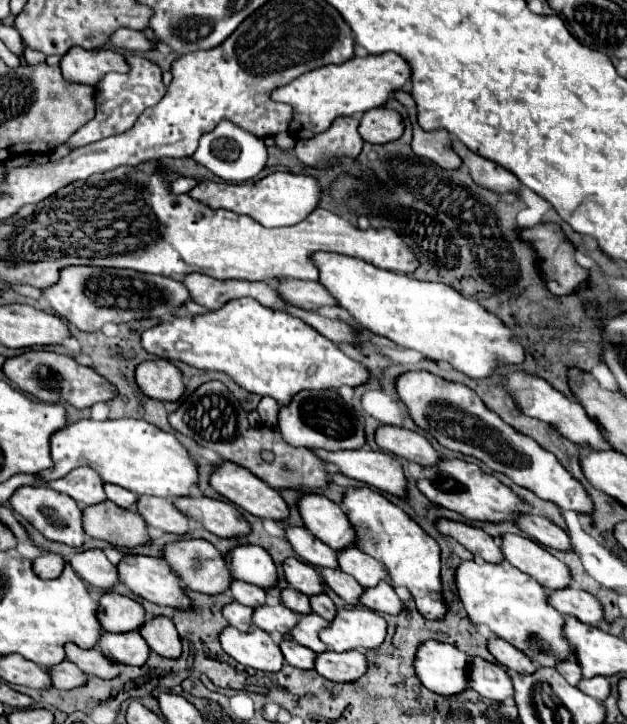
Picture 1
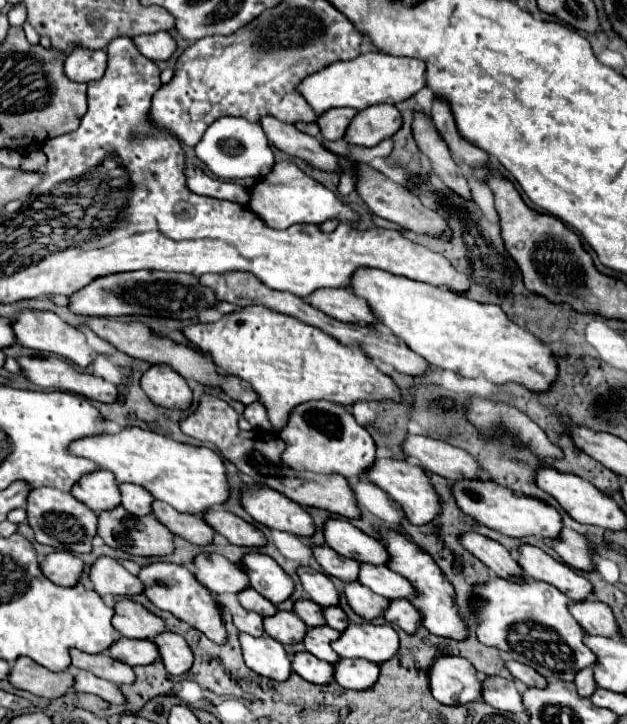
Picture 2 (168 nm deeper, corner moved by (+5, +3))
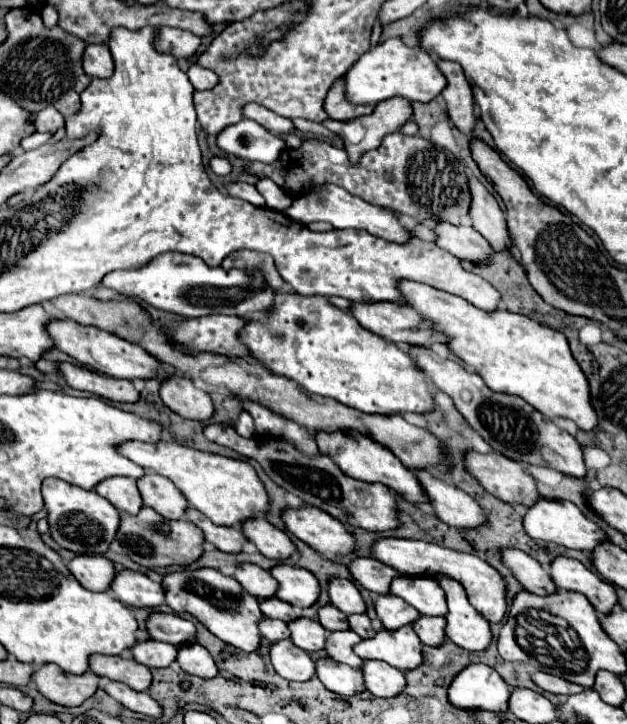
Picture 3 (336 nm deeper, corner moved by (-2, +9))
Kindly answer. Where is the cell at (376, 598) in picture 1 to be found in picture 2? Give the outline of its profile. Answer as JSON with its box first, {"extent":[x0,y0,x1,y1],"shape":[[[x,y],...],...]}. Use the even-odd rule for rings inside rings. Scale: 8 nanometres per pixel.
{"extent":[384,601,422,635],"shape":[[[390,601],[390,607],[384,611],[384,619],[408,635],[414,635],[422,625],[422,615],[410,601]]]}

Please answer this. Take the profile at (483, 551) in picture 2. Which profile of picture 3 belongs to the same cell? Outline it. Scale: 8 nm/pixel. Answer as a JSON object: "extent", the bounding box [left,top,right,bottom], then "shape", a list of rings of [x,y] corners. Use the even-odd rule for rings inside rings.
{"extent":[501,547,555,595],"shape":[[[511,547],[501,549],[501,561],[525,589],[531,589],[531,593],[547,595],[555,591],[555,583],[549,573],[525,551]]]}

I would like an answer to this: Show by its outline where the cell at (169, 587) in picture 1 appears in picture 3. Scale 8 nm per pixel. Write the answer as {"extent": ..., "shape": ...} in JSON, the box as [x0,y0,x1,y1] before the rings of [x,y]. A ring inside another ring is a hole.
{"extent":[161,567,263,651],"shape":[[[201,567],[201,569],[181,569],[175,573],[163,575],[161,581],[165,589],[165,603],[175,613],[189,613],[199,623],[203,623],[215,637],[233,645],[241,651],[255,651],[259,647],[259,629],[255,621],[263,617],[259,613],[259,599],[247,593],[233,577],[221,575],[217,569]]]}

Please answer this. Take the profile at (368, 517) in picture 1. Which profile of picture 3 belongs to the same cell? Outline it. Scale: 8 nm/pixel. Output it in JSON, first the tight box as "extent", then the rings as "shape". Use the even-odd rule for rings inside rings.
{"extent":[433,575,491,651],"shape":[[[441,575],[441,577],[433,577],[441,589],[445,591],[447,597],[447,627],[445,627],[445,635],[457,643],[463,649],[469,651],[481,651],[489,645],[491,641],[491,631],[489,631],[489,623],[487,619],[475,611],[469,601],[467,601],[467,593],[463,589],[463,585],[459,585],[459,581]]]}

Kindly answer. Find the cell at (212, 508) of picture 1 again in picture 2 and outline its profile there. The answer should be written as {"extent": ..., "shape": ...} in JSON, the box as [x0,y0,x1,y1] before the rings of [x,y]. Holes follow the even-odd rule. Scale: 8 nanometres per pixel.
{"extent":[204,509,266,547],"shape":[[[210,509],[204,519],[212,529],[224,535],[232,545],[240,545],[240,547],[264,547],[266,545],[264,533],[256,525],[250,525],[248,521],[236,517],[234,513],[228,513],[224,509]]]}

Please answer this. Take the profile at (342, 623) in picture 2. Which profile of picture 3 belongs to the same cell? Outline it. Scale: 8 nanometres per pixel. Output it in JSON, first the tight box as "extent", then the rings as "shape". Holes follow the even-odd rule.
{"extent":[347,613,375,637],"shape":[[[361,613],[361,615],[349,615],[347,621],[349,621],[349,629],[355,631],[359,637],[371,637],[371,633],[375,631],[373,625],[371,625],[371,621],[369,621],[369,617],[365,613]]]}

